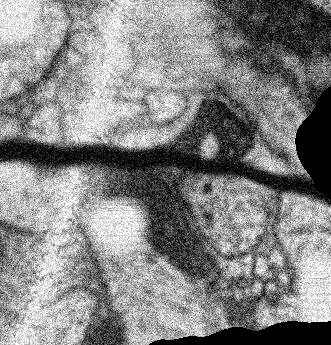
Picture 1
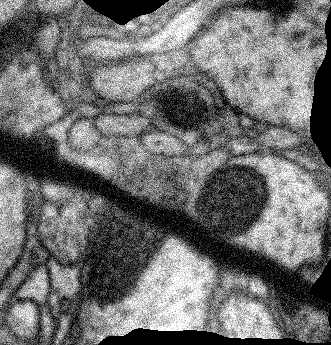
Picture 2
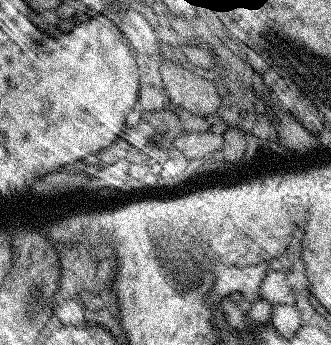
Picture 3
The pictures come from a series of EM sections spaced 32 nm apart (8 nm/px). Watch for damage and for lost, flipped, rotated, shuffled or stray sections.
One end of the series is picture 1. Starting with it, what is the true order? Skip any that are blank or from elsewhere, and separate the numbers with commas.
1, 3, 2

